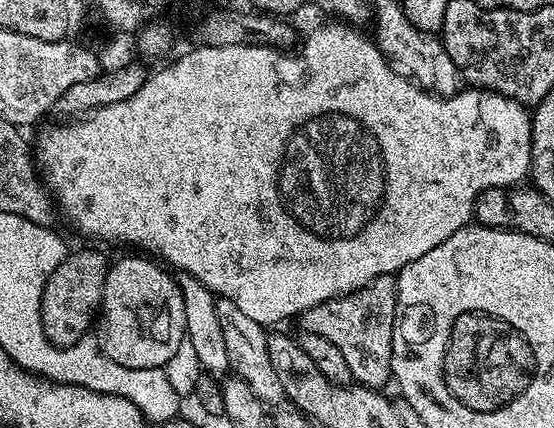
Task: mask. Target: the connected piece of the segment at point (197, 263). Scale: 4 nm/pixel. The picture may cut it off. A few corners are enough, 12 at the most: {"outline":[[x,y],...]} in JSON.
{"outline":[[182,54],[36,142],[57,209],[261,326],[527,181],[531,111]]}

